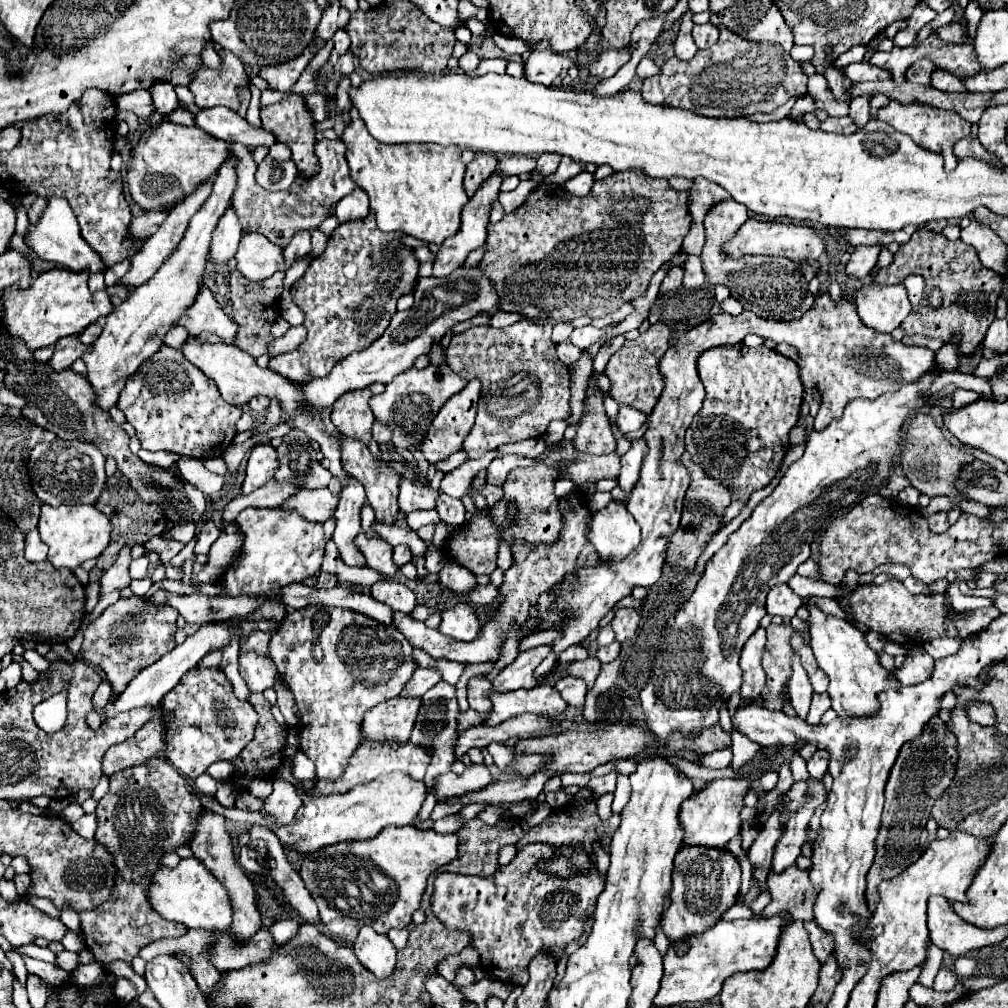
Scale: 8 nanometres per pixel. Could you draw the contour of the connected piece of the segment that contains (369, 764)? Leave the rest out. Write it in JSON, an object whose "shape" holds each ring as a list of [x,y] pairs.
{"shape":[[[362,740],[360,746],[354,750],[354,756],[348,762],[346,772],[338,778],[338,780],[316,780],[314,788],[310,790],[310,796],[328,796],[328,794],[344,794],[350,788],[354,788],[356,784],[364,784],[374,780],[380,774],[386,772],[406,772],[410,776],[416,776],[416,780],[422,780],[426,774],[426,768],[430,764],[430,750],[414,744],[414,742],[400,742],[400,740],[392,740],[392,742],[374,742],[374,740]]]}

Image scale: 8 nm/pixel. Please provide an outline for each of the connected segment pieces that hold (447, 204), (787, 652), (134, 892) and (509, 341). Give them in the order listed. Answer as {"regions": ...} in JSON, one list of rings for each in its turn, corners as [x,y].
{"regions":[[[[352,108],[352,124],[344,130],[342,140],[348,146],[346,158],[350,168],[350,178],[362,188],[370,198],[370,212],[374,214],[376,226],[382,232],[402,232],[414,236],[428,244],[442,244],[446,238],[454,236],[460,230],[460,212],[468,196],[462,186],[464,162],[460,160],[462,150],[456,145],[440,146],[434,143],[378,144],[368,132],[366,126],[358,120],[358,112]]],[[[788,622],[782,624],[770,624],[766,628],[768,634],[768,642],[766,642],[766,652],[764,652],[764,660],[762,660],[762,668],[766,670],[766,686],[762,688],[760,698],[764,700],[764,706],[770,710],[776,710],[776,690],[784,684],[780,680],[780,676],[790,676],[790,670],[780,672],[778,666],[790,666],[792,664],[792,646],[790,646],[790,638],[792,638],[792,626]]],[[[160,756],[110,776],[110,790],[96,808],[96,840],[114,858],[116,886],[104,904],[80,912],[84,942],[104,968],[116,958],[132,962],[142,946],[160,938],[180,938],[188,932],[184,924],[164,920],[150,908],[150,904],[146,904],[146,880],[150,880],[150,874],[158,868],[162,852],[174,852],[180,844],[190,842],[200,812],[202,804],[194,794],[194,788]]],[[[526,318],[506,328],[472,326],[452,336],[446,364],[458,376],[472,376],[482,382],[476,424],[464,440],[464,450],[470,458],[478,458],[500,444],[541,438],[552,420],[566,420],[570,416],[570,370],[556,358],[556,344],[550,336],[550,322],[538,324]]]]}

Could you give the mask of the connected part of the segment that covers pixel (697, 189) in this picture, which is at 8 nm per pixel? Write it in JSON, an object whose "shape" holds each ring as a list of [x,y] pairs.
{"shape":[[[696,178],[692,180],[694,186],[688,190],[688,210],[692,214],[694,222],[702,222],[706,212],[710,210],[710,204],[716,204],[718,200],[730,198],[730,194],[726,190],[722,190],[718,184],[704,180],[704,178]]]}

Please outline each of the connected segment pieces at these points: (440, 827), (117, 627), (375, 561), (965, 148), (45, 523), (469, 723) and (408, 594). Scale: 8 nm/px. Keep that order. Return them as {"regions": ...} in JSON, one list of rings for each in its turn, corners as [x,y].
{"regions":[[[[446,816],[446,818],[442,818],[442,820],[436,820],[436,824],[434,824],[434,830],[436,832],[458,832],[460,828],[464,828],[464,820],[460,820],[458,816]]],[[[132,596],[132,598],[120,598],[116,604],[108,606],[102,616],[98,616],[86,630],[84,630],[84,642],[80,648],[80,658],[84,662],[90,662],[94,666],[98,666],[100,670],[104,670],[108,684],[112,686],[112,698],[110,702],[116,700],[116,696],[122,694],[122,690],[132,682],[132,678],[144,670],[146,666],[154,664],[156,660],[162,658],[162,654],[170,652],[176,646],[174,634],[176,634],[176,618],[178,612],[174,612],[174,608],[150,608],[146,604],[146,600]]],[[[364,530],[358,532],[354,538],[356,548],[366,556],[366,564],[378,572],[382,572],[388,578],[394,578],[398,574],[398,566],[392,560],[392,546],[380,538],[368,538]]],[[[962,138],[954,144],[954,154],[956,156],[970,156],[970,158],[988,158],[988,152],[982,148],[982,144],[976,138]]],[[[42,506],[38,522],[40,538],[48,544],[48,562],[54,568],[78,568],[90,558],[98,558],[110,542],[110,520],[96,506]]],[[[472,708],[466,710],[466,712],[460,712],[460,714],[458,714],[458,732],[464,732],[464,730],[468,730],[468,728],[472,728],[472,726],[482,724],[484,718],[486,718],[484,714],[474,712]]],[[[382,580],[370,586],[370,594],[382,602],[388,604],[392,610],[400,612],[412,612],[416,608],[416,594],[398,580]]]]}

